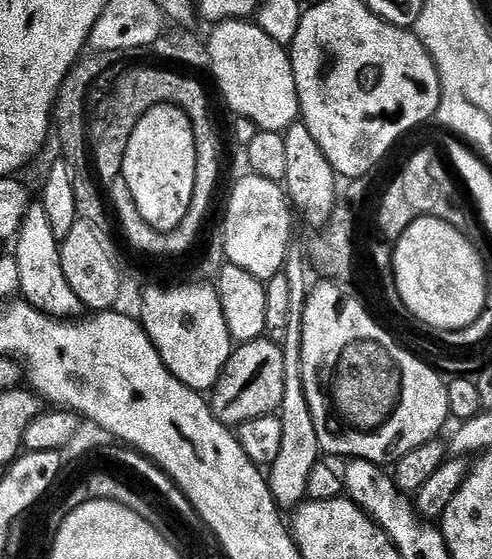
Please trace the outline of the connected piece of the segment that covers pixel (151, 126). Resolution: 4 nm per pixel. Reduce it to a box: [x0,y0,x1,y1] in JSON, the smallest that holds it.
[123,103,196,232]

